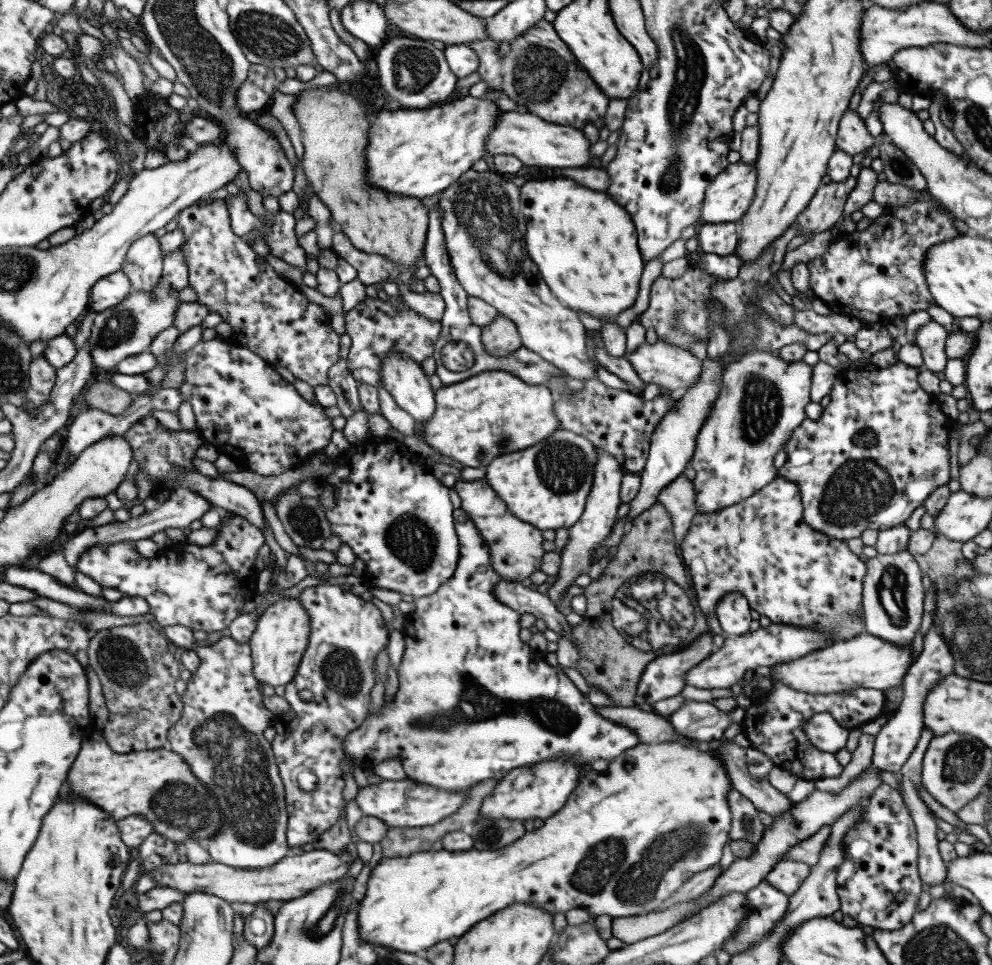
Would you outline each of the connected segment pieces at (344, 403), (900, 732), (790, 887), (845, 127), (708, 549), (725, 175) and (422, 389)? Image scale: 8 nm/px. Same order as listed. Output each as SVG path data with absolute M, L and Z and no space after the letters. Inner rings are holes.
M339 359L328 371L327 385L335 392L337 406L345 419L355 415L357 410L363 410L360 404L357 380L348 368L347 360Z
M932 625L928 634L924 637L924 650L903 677L904 699L875 736L871 764L876 768L895 771L901 769L908 761L911 753L916 749L924 728L924 720L922 720L922 717L924 717L924 714L922 714L924 700L928 692L942 678L953 674L953 665L956 659L956 655L953 654L950 646Z
M782 860L772 867L765 879L774 886L774 889L790 897L800 888L811 870L812 867L804 864L804 862Z
M846 109L837 131L836 150L853 156L870 149L875 142L876 138L869 134L858 111Z
M777 476L738 504L712 514L697 514L680 543L680 550L701 615L714 614L718 602L728 592L740 592L752 610L773 624L815 627L818 633L837 642L851 640L865 632L865 622L859 615L863 612L862 580L866 576L866 563L850 551L845 541L815 531L806 524L800 490L794 480Z
M741 161L729 166L712 180L706 188L701 209L700 223L735 223L746 215L757 188L755 164L743 164Z
M390 352L380 366L382 384L396 404L416 421L428 423L435 414L435 392L420 363Z

